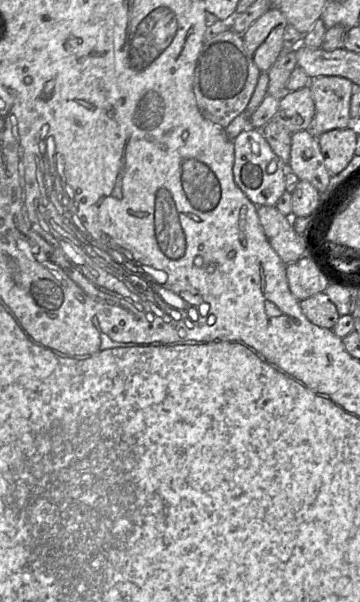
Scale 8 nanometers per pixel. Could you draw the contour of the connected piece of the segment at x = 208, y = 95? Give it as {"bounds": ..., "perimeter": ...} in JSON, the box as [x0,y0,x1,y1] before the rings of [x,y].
{"bounds":[193,28,261,129],"perimeter":[[[230,28],[204,40],[196,61],[193,90],[198,109],[205,119],[224,129],[245,111],[261,73],[247,54],[241,35]]]}

